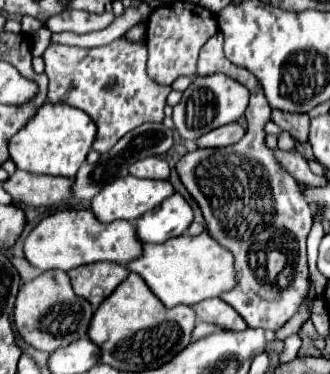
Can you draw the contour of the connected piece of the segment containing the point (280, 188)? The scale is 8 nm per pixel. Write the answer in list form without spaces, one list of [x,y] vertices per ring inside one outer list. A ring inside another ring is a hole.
[[[221,31],[203,45],[197,73],[225,73],[251,89],[251,93],[259,89],[259,95],[251,95],[245,111],[249,123],[245,137],[229,147],[209,147],[185,153],[177,163],[177,173],[199,203],[213,239],[235,255],[239,283],[233,291],[221,295],[221,299],[227,301],[249,327],[277,331],[299,311],[309,295],[305,239],[313,227],[313,211],[305,203],[297,181],[277,165],[273,151],[265,147],[263,125],[271,119],[271,107],[255,75],[233,65],[225,57]]]

